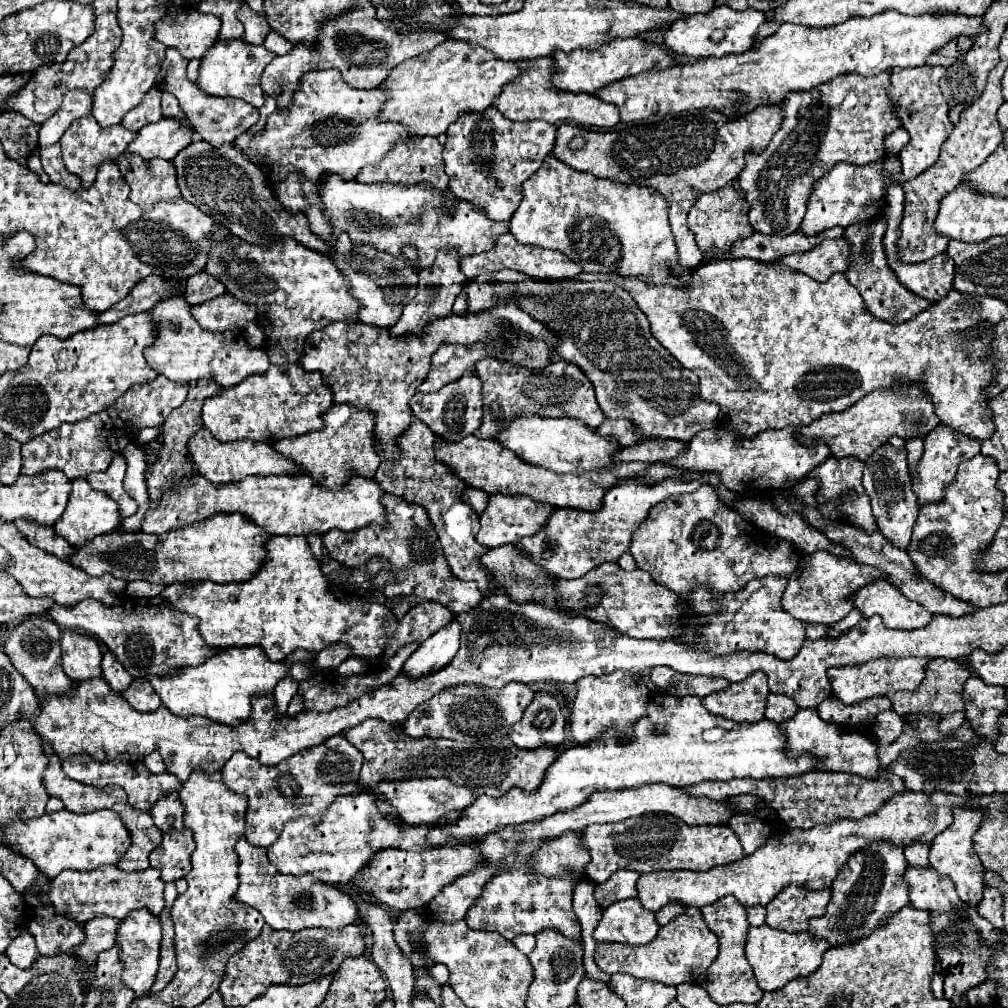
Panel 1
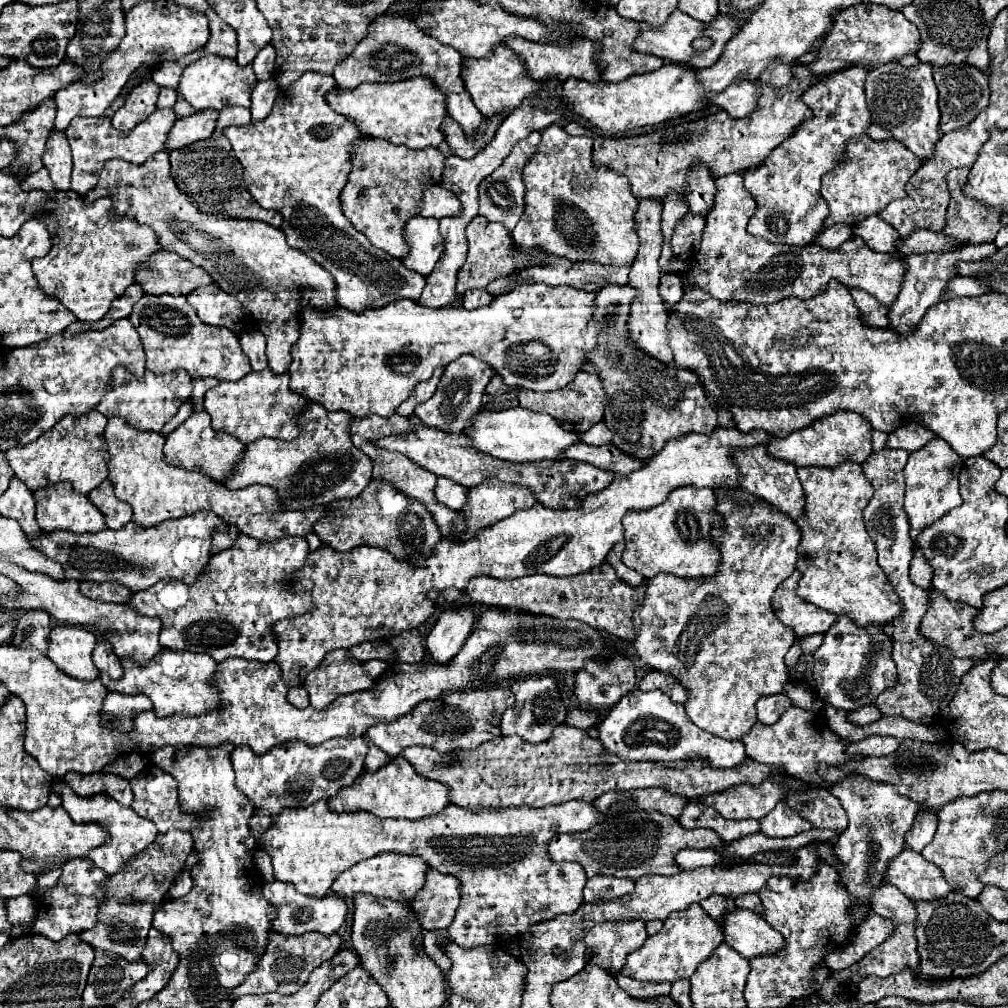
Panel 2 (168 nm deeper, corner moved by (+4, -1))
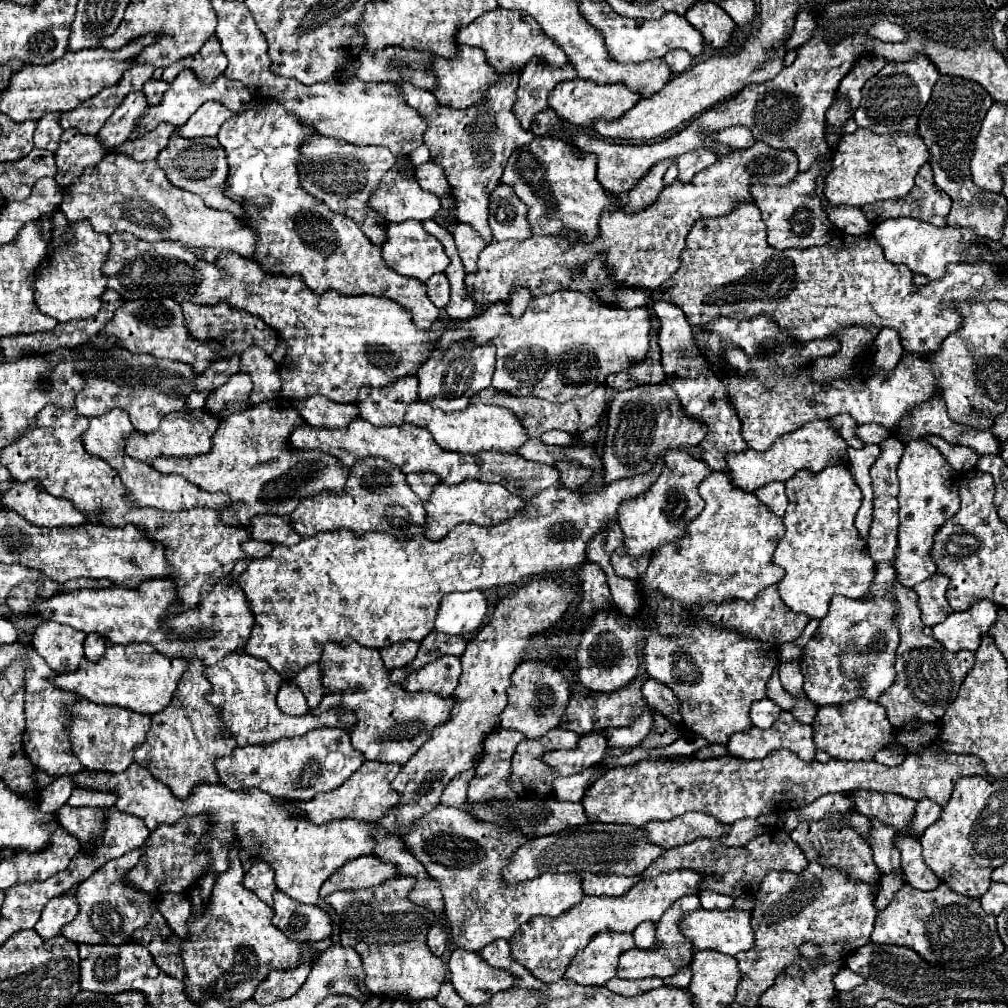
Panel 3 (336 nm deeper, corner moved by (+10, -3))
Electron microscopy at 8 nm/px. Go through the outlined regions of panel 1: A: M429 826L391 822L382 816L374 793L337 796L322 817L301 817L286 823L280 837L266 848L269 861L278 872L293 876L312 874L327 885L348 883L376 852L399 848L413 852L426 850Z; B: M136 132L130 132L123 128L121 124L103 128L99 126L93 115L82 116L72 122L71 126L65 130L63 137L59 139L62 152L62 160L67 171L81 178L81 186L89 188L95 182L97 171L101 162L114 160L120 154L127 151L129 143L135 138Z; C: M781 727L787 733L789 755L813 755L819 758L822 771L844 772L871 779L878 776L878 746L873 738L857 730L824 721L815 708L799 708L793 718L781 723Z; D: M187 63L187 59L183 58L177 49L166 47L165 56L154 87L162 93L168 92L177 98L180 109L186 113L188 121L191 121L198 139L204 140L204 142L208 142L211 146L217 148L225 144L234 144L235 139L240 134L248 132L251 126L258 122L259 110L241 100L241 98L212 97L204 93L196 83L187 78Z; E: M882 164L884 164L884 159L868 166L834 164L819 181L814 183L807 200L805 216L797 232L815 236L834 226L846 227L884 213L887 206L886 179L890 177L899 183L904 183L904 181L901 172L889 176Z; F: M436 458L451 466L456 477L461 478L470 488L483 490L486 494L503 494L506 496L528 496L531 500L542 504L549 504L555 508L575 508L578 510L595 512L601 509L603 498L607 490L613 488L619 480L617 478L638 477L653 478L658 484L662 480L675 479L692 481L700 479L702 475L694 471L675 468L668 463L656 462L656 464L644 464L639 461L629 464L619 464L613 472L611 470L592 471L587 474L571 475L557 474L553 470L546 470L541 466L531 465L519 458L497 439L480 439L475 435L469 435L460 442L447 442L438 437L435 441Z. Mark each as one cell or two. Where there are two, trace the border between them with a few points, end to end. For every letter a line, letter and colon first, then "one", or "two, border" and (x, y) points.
A: one
B: one
C: one
D: one
E: one
F: one

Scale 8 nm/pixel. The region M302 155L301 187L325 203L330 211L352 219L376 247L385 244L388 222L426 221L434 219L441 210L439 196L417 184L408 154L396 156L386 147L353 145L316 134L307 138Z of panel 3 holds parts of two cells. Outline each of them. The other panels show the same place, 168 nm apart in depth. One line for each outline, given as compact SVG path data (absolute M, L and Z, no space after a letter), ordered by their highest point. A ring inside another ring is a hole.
M318 134L307 138L302 146L302 155L299 164L301 187L325 203L330 211L352 219L373 245L382 247L387 238L388 220L380 211L371 208L369 199L390 169L399 169L402 174L413 171L409 155L396 156L386 147L353 145Z
M396 168L390 169L382 177L379 187L369 199L369 205L385 215L388 222L395 223L434 219L441 210L438 195L417 184L412 172L402 174L402 171Z

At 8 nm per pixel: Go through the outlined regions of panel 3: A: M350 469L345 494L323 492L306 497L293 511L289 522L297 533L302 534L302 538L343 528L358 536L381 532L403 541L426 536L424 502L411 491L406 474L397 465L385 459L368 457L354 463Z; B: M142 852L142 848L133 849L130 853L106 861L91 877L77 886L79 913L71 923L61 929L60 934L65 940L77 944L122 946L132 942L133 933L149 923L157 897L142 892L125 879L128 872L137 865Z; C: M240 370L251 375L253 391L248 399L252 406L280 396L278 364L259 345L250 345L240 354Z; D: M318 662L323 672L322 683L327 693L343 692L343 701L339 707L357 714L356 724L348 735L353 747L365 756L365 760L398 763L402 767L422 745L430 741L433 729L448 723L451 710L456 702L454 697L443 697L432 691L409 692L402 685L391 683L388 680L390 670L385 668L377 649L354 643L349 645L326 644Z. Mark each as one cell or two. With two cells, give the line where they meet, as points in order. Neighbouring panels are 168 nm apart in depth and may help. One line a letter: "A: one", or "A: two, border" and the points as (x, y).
A: one
B: one
C: one
D: one

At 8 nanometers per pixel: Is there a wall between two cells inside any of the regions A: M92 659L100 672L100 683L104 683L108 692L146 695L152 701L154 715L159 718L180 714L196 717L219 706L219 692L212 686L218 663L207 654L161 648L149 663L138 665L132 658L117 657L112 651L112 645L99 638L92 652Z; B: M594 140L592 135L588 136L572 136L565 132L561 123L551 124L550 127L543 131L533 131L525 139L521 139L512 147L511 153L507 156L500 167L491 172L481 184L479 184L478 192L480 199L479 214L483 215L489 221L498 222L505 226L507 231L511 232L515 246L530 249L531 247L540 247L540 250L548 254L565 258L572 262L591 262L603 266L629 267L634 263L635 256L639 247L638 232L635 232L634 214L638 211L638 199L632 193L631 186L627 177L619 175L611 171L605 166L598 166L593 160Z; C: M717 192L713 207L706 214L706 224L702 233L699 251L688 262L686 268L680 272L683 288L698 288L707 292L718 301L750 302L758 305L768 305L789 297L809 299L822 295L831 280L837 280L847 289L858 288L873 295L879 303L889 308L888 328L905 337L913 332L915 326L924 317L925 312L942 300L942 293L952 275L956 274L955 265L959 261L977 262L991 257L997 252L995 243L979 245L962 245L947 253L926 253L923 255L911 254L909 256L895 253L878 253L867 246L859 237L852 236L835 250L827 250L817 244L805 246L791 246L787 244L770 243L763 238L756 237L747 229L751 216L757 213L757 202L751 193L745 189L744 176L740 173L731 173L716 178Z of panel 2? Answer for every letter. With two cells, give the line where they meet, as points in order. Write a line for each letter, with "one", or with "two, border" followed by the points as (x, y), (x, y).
A: two, border (120, 659), (120, 677), (110, 678), (105, 673), (100, 674)
B: two, border (540, 131), (540, 141), (536, 149), (522, 166), (524, 207), (511, 232)
C: two, border (901, 255), (900, 258), (906, 270), (900, 290), (890, 308)

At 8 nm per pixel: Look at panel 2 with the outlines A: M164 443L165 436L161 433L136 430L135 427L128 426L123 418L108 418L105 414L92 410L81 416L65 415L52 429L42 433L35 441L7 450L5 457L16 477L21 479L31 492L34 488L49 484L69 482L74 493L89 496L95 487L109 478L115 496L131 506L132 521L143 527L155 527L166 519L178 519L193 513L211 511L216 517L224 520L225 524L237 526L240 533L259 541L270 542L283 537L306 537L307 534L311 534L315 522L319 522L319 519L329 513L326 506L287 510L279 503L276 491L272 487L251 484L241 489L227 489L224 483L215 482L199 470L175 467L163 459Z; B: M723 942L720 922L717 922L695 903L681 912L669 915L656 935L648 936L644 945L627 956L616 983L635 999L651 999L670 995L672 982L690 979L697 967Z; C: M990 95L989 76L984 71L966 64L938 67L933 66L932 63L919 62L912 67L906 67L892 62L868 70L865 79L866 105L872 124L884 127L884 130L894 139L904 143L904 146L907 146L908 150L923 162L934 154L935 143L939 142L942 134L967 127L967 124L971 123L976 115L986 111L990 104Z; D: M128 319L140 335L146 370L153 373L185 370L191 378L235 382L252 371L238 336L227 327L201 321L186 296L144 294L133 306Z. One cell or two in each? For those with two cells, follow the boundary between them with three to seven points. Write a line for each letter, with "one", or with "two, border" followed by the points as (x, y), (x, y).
A: two, border (108, 418), (102, 432), (104, 440), (103, 449), (108, 458), (106, 461), (108, 477)
B: two, border (620, 974), (626, 974), (642, 981), (671, 982)
C: two, border (936, 66), (933, 69), (933, 80), (939, 109), (938, 131), (941, 134)
D: one

